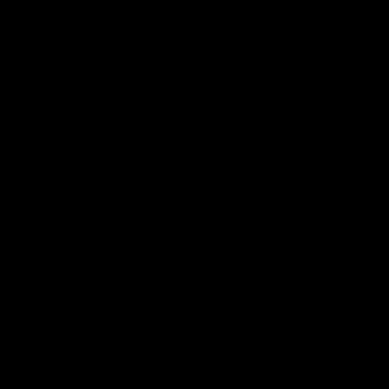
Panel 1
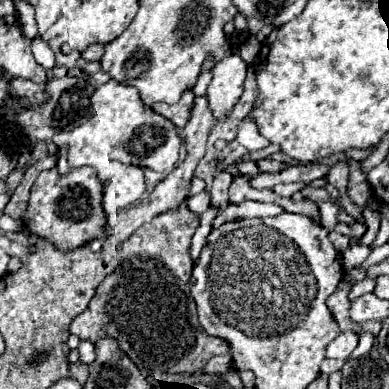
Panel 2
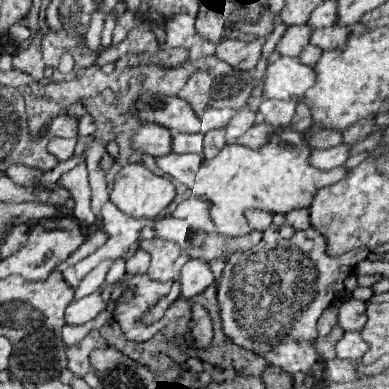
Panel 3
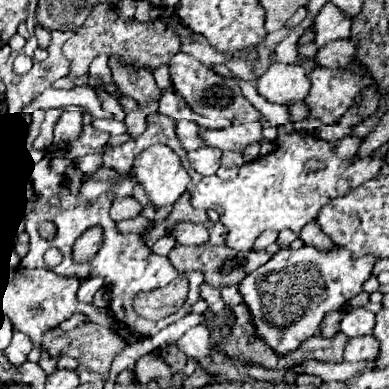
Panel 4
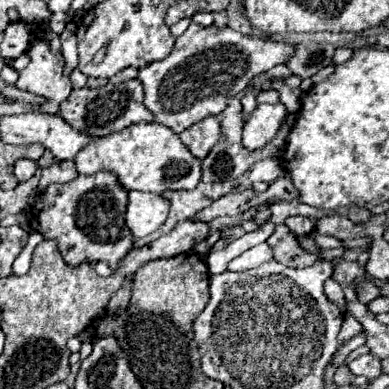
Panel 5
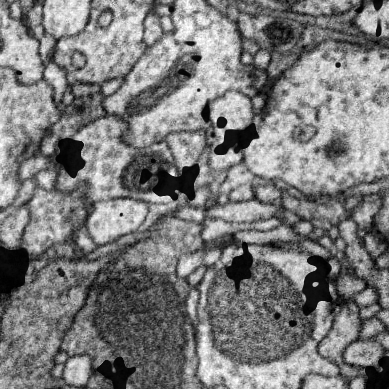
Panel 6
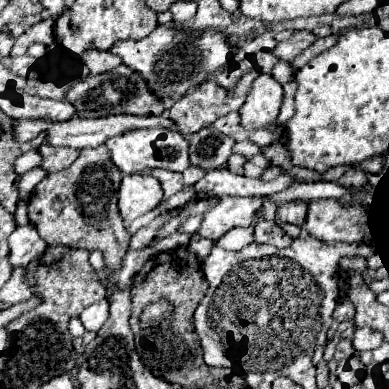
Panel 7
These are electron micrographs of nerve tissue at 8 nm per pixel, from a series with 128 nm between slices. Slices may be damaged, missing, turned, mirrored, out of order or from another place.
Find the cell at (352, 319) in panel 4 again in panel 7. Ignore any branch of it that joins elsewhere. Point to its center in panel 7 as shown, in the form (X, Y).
(365, 339)

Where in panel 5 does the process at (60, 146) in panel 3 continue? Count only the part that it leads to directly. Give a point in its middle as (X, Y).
(25, 168)

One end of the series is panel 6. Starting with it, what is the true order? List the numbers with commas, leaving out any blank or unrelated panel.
6, 2, 5, 7, 3, 4

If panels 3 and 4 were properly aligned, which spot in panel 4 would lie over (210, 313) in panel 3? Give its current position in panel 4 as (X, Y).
(221, 323)

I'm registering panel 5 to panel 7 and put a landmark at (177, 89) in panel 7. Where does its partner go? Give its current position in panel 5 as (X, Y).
(195, 101)

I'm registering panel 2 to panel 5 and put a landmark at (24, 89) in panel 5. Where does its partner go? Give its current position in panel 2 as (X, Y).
(0, 85)

